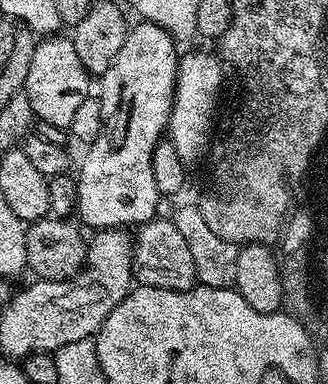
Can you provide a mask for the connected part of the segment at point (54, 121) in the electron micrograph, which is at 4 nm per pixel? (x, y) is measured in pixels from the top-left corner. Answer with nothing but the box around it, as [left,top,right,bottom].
[22,36,90,128]

